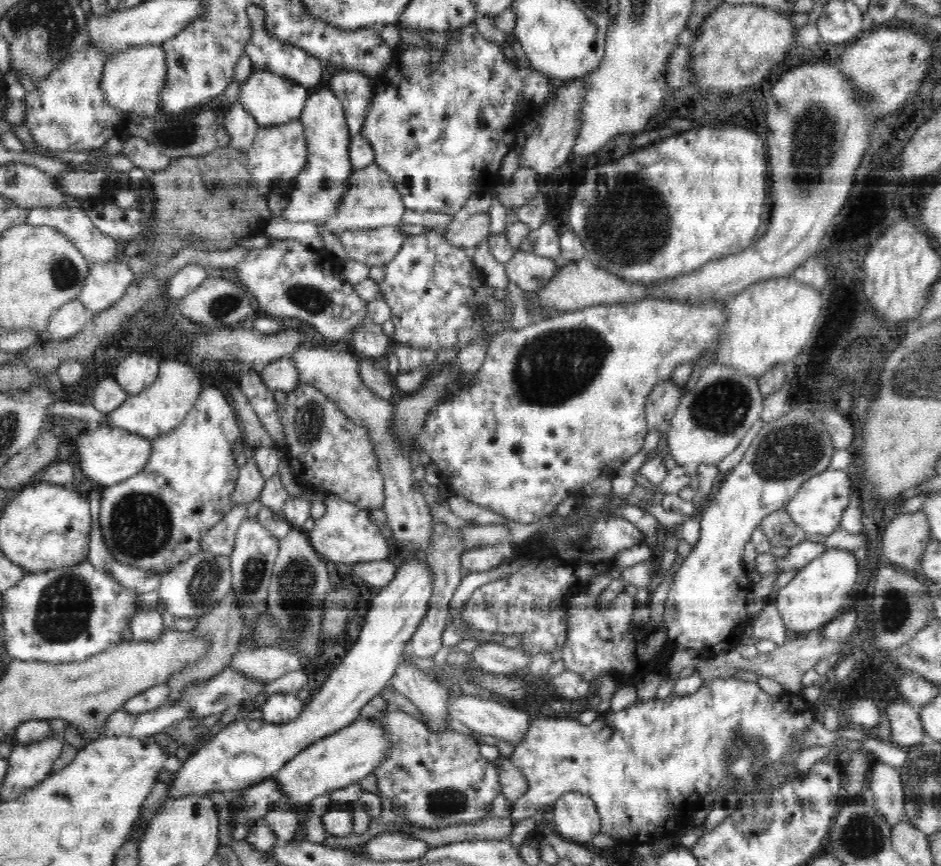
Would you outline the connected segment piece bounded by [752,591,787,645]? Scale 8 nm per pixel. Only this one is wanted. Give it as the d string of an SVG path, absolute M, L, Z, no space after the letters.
M775 591L768 596L768 602L756 614L753 624L753 638L759 642L761 640L769 640L777 645L786 642L786 630L784 621L776 608L775 599L777 595Z

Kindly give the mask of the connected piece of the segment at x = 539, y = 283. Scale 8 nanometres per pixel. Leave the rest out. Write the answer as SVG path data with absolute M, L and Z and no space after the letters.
M518 249L504 265L509 280L527 293L540 290L560 269L553 258L522 251L522 249Z

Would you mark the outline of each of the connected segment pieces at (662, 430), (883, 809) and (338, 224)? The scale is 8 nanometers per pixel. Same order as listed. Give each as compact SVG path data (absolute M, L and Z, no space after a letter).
M662 381L658 383L648 395L645 402L645 421L652 432L658 432L659 436L666 436L671 418L678 408L680 397L683 395L681 387L674 381Z
M876 761L869 774L867 798L890 826L905 819L907 798L899 769Z
M376 163L364 169L354 169L348 178L348 190L338 204L338 210L328 217L323 228L336 235L344 230L374 230L382 226L402 225L402 215L406 212L402 196L396 191L396 184Z

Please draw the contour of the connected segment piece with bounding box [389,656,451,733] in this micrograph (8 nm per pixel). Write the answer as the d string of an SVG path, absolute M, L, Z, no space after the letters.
M404 656L389 685L411 700L424 715L421 722L430 727L432 732L450 731L449 693L446 686L419 670L416 664L411 663Z

